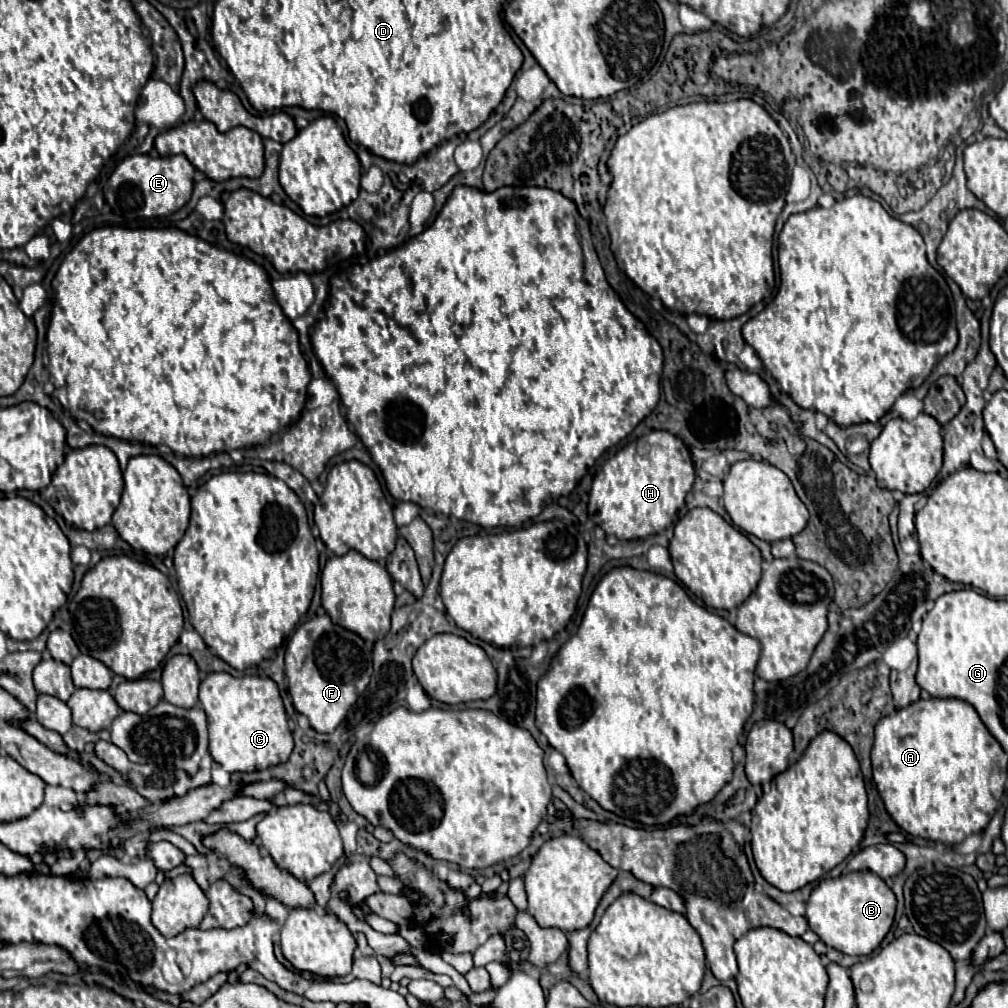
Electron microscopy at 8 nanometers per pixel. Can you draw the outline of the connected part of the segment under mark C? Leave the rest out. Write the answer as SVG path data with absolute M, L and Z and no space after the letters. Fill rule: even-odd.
M209 673L199 685L199 701L209 721L209 753L229 773L251 773L285 763L293 753L293 737L275 681L269 677L233 677Z

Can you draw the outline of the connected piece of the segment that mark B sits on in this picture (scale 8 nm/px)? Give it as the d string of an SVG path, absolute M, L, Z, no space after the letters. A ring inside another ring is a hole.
M871 871L845 873L837 879L823 879L807 901L809 927L827 947L847 955L871 955L889 933L895 917L895 895L887 883Z

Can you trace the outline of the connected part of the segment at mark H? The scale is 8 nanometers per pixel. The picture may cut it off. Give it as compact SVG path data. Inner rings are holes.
M651 431L620 448L593 479L589 517L621 541L645 539L669 527L695 483L691 451L667 431Z

